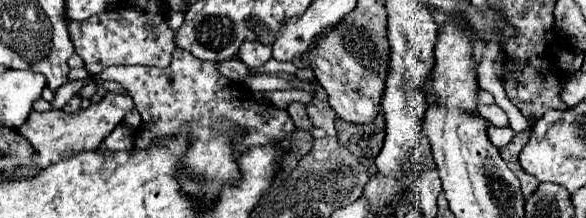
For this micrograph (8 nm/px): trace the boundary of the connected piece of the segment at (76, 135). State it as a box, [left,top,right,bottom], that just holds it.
[19,92,133,168]

